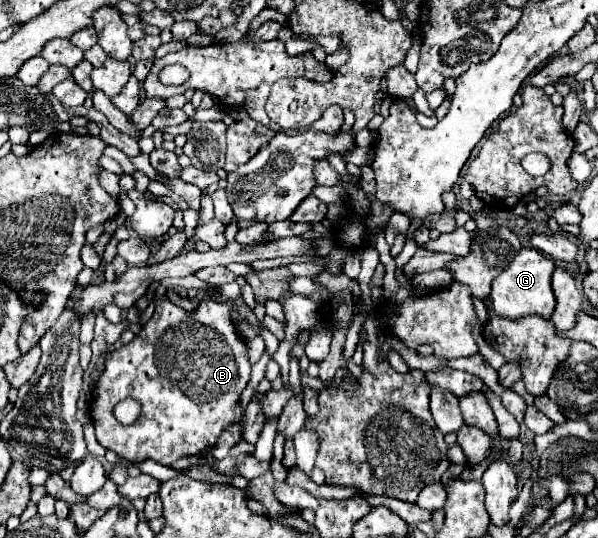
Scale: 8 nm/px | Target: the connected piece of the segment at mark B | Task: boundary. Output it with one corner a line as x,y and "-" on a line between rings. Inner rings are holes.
167,298
157,300
155,314
141,326
141,332
129,344
107,354
105,370
91,400
91,418
99,444
115,450
129,462
143,462
145,458
151,458
165,466
171,466
183,456
201,454
213,448
219,436
235,424
235,406
251,378
247,350
245,340
237,334
235,324
229,318
227,304
207,300
201,302
197,310
187,312
-
123,398
133,398
141,404
141,416
131,426
121,426
113,416
113,406

